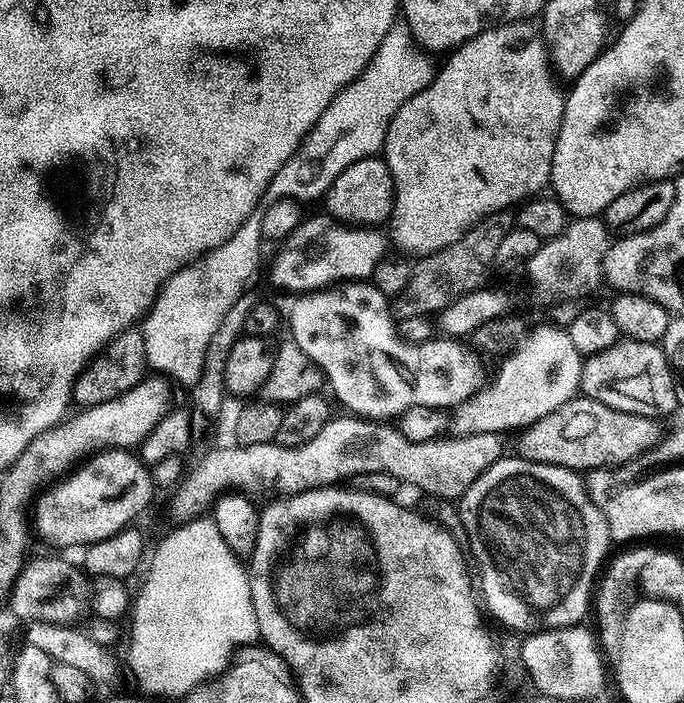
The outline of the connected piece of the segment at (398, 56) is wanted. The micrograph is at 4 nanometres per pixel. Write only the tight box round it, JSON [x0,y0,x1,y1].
[267,26,434,202]

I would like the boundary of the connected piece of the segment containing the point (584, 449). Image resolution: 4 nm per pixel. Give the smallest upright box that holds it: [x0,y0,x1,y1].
[519,394,662,470]

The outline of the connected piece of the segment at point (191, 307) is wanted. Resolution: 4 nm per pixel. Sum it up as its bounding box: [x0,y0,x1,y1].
[142,218,260,386]

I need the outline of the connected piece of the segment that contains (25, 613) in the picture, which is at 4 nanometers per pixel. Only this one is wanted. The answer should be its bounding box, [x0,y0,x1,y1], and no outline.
[8,556,91,626]

